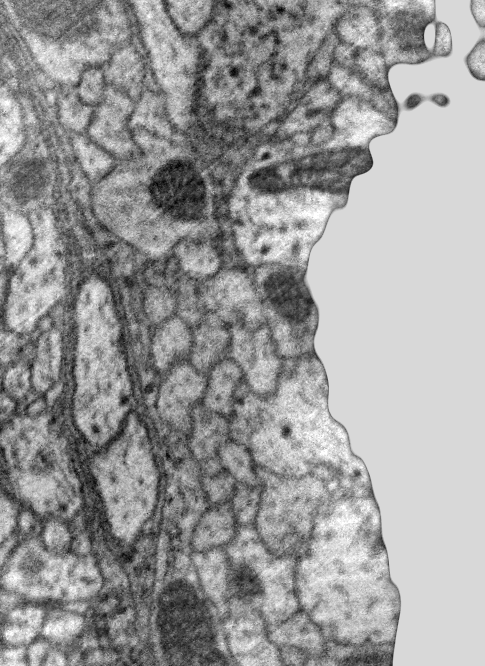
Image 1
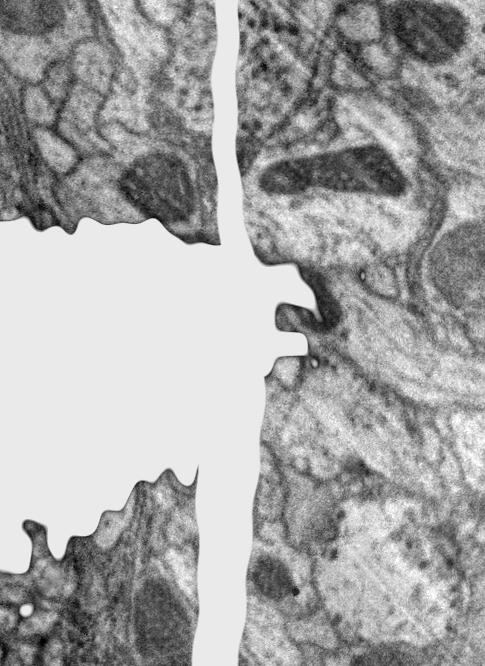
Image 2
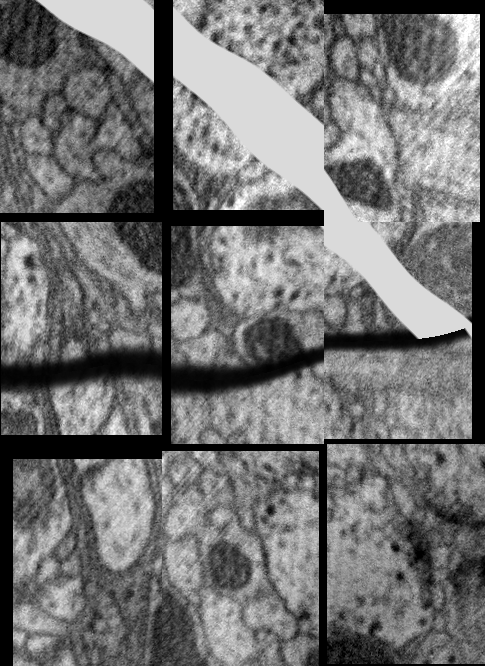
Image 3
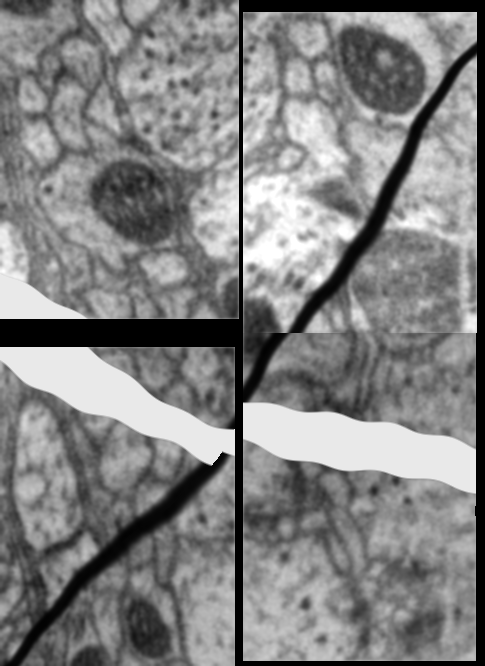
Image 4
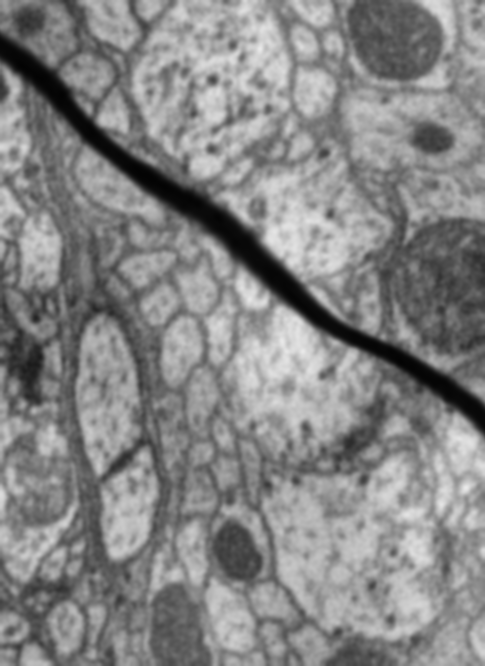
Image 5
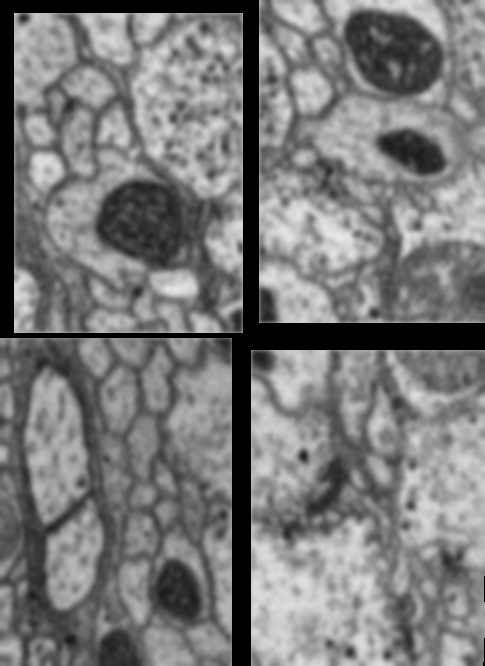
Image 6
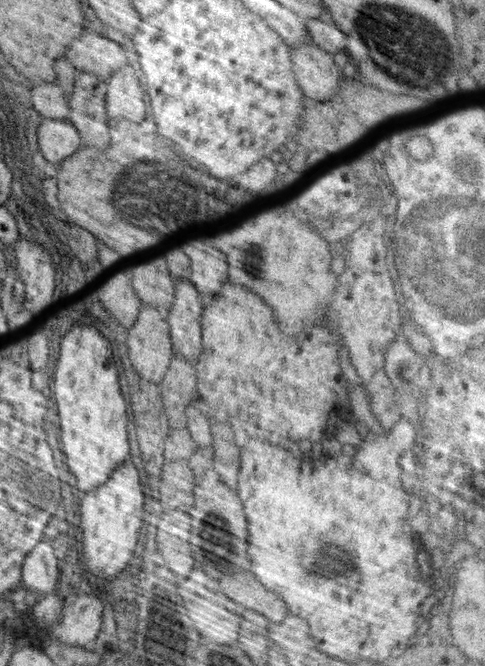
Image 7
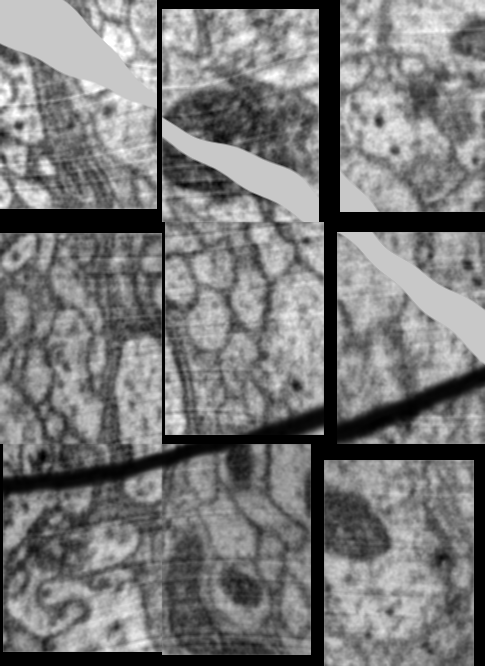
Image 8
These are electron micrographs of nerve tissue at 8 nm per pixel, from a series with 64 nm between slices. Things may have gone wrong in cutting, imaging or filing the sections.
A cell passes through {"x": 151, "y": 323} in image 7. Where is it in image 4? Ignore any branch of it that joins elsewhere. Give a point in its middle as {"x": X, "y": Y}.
{"x": 126, "y": 454}

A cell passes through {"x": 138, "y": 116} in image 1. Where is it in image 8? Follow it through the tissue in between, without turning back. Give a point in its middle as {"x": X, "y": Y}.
{"x": 180, "y": 27}

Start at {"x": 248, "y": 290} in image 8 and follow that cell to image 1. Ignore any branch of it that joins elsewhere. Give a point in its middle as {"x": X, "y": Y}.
{"x": 225, "y": 377}

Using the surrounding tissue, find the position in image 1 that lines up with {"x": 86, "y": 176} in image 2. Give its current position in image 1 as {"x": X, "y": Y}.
{"x": 110, "y": 177}

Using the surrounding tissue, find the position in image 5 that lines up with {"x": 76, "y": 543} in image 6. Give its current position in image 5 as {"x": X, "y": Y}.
{"x": 129, "y": 501}

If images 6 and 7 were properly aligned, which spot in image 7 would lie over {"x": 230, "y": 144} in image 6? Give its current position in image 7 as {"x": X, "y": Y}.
{"x": 248, "y": 119}

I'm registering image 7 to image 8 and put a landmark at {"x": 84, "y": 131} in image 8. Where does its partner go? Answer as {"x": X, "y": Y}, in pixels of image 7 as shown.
{"x": 39, "y": 189}

